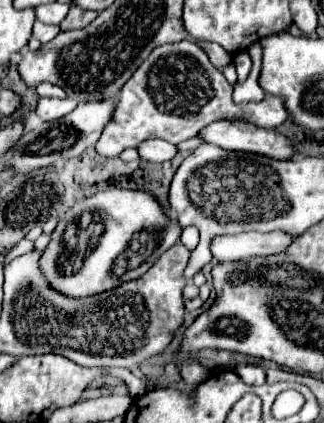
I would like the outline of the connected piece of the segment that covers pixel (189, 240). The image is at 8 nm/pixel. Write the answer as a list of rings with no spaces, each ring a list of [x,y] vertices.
[[[184,227],[180,241],[186,245],[186,249],[194,251],[198,245],[198,229],[196,227]]]

